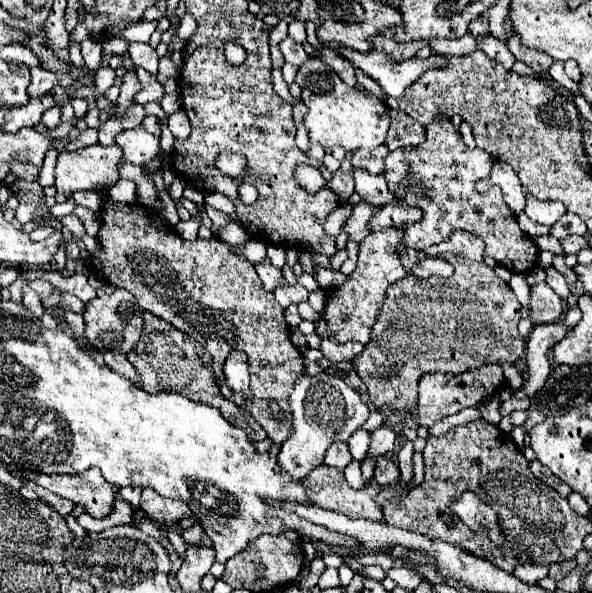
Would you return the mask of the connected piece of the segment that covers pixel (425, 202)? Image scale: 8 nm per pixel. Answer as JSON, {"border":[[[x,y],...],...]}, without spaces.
{"border":[[[440,117],[426,127],[426,141],[418,147],[396,149],[386,157],[388,189],[408,205],[420,207],[424,217],[416,225],[404,225],[404,243],[412,249],[426,249],[448,239],[456,229],[480,235],[486,243],[486,255],[512,273],[532,273],[538,267],[538,247],[534,239],[520,231],[516,215],[502,199],[498,185],[492,185],[484,195],[476,191],[476,181],[490,177],[492,157],[482,149],[468,149],[450,119]]]}

